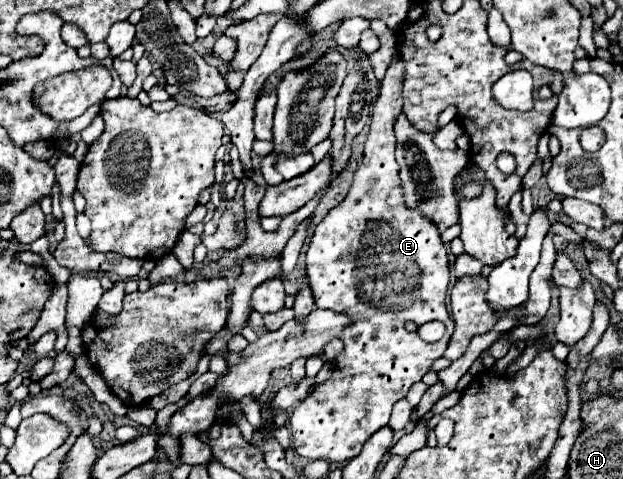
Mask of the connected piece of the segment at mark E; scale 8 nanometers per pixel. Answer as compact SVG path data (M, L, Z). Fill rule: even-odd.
M395 54L385 78L381 80L379 100L373 106L371 130L365 142L365 156L355 170L353 184L347 198L335 206L315 228L307 250L307 278L311 284L313 300L317 308L347 314L351 324L339 334L343 342L343 352L337 354L333 364L333 374L327 382L313 388L313 392L295 406L289 430L293 436L293 448L299 456L307 460L327 460L327 462L349 462L355 458L369 436L379 428L387 426L391 408L397 400L407 396L407 390L419 382L431 364L441 358L453 334L453 320L447 312L447 286L449 286L449 260L441 234L419 212L405 206L399 164L395 160L395 134L393 124L401 114L401 86L403 86L403 60ZM441 320L447 326L445 336L439 342L423 342L417 330L405 330L407 322L417 326Z

